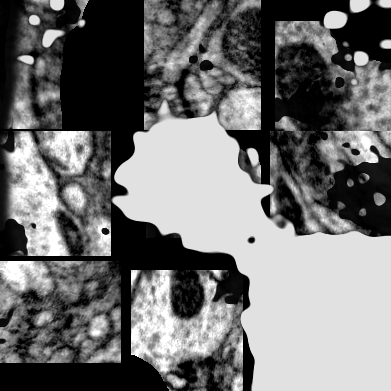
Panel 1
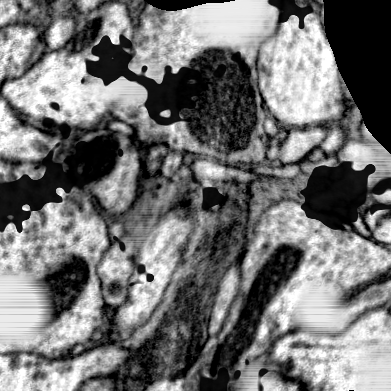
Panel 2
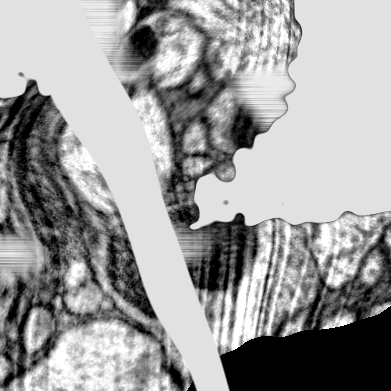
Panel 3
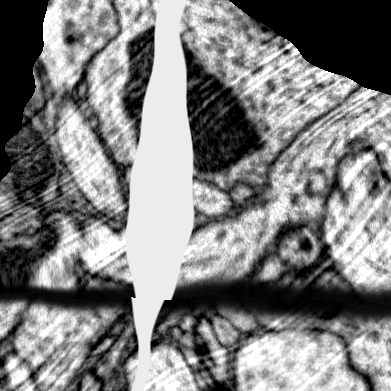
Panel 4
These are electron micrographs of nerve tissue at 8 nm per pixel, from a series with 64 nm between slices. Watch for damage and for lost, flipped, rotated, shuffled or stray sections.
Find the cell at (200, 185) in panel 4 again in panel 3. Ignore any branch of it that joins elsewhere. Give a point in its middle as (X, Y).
(151, 41)

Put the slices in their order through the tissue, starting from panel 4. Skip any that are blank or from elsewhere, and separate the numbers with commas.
4, 1, 2, 3

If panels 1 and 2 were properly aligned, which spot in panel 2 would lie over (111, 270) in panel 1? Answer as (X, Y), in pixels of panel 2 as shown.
(122, 199)

